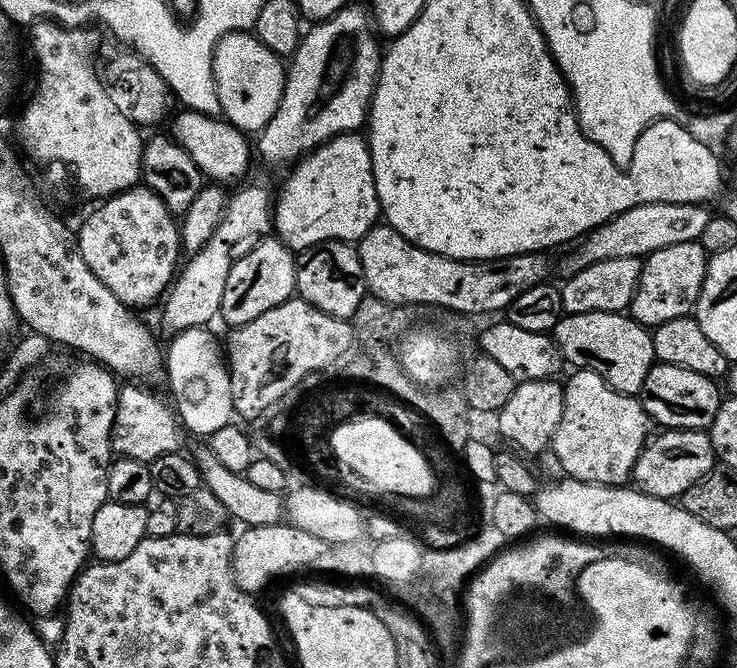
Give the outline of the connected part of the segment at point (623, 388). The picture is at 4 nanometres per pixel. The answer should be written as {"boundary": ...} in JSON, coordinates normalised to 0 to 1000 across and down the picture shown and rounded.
{"boundary":[[[847,467],[767,470],[746,501],[767,546],[777,545],[775,549],[782,554],[806,554],[829,581],[851,593],[867,594],[877,560],[891,543],[883,496]]]}

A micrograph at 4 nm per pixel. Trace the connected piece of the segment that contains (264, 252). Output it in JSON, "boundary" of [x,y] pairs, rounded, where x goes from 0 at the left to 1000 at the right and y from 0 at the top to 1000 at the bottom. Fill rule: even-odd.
{"boundary":[[[377,356],[350,362],[332,383],[322,383],[307,416],[307,436],[301,440],[297,478],[322,491],[343,476],[372,464],[383,452],[398,448],[402,434],[402,383]]]}

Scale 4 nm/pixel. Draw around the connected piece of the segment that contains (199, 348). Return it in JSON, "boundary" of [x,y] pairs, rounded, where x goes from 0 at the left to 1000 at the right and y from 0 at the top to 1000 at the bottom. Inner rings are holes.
{"boundary":[[[281,490],[259,491],[251,497],[240,497],[232,504],[233,516],[225,521],[225,576],[233,585],[236,615],[248,639],[269,653],[285,656],[290,644],[301,644],[301,638],[316,633],[315,591],[312,590],[312,566],[309,546],[301,531],[301,515],[282,499]]]}

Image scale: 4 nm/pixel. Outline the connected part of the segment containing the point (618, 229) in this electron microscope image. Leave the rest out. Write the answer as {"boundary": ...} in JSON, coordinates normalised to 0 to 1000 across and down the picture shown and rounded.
{"boundary":[[[882,302],[860,308],[839,320],[832,329],[824,329],[817,338],[805,341],[796,353],[791,355],[790,364],[782,368],[788,371],[777,370],[775,373],[777,377],[772,383],[763,385],[761,415],[773,415],[806,392],[817,392],[828,386],[860,386],[862,383],[872,386],[887,374],[898,374],[898,368],[920,368],[920,362],[948,359],[962,322],[962,313],[954,305]]]}

